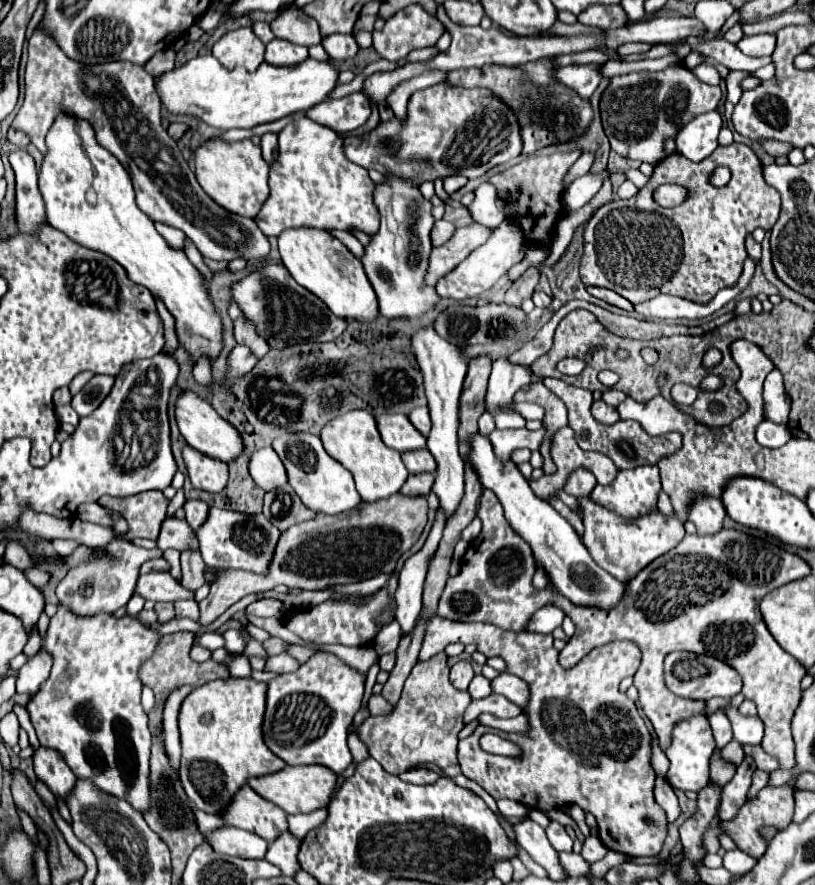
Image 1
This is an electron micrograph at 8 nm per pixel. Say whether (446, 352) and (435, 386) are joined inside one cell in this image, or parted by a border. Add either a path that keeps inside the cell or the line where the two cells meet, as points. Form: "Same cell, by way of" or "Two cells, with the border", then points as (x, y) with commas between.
Same cell, by way of (437, 362), (437, 384)

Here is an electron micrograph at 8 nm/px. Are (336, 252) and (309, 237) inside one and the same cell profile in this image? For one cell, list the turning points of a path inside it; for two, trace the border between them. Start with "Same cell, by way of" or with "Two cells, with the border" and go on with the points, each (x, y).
Same cell, by way of (318, 253)

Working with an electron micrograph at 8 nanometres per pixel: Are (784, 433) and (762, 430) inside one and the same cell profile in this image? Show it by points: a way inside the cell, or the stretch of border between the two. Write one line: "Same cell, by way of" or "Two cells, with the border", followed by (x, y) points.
Same cell, by way of (773, 428)

